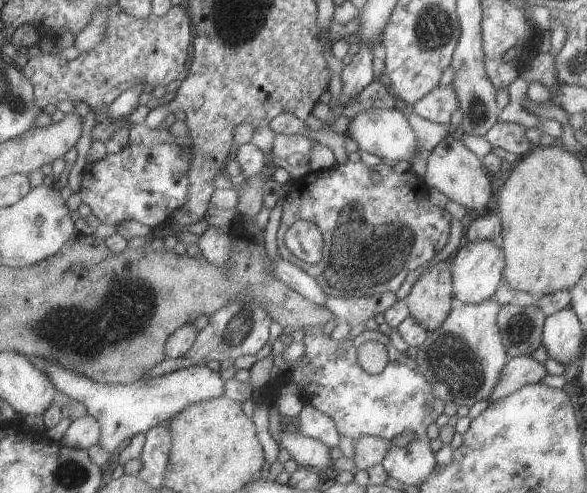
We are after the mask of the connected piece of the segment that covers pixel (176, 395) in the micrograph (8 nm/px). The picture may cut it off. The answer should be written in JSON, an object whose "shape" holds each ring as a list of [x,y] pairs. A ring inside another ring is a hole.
{"shape":[[[36,360],[44,372],[53,381],[54,386],[57,388],[59,395],[62,398],[78,401],[85,405],[90,411],[91,415],[94,415],[102,425],[102,439],[98,441],[97,445],[90,447],[87,451],[89,456],[97,465],[104,465],[110,461],[110,457],[120,449],[120,445],[126,441],[126,439],[132,439],[140,433],[148,433],[154,427],[164,423],[164,421],[171,422],[174,415],[178,415],[182,409],[186,409],[190,403],[198,403],[198,401],[209,401],[210,399],[220,398],[225,396],[226,383],[225,375],[219,371],[214,371],[208,367],[208,365],[198,365],[192,368],[179,370],[174,373],[168,373],[168,375],[160,375],[160,377],[154,377],[150,381],[138,381],[128,385],[108,385],[106,383],[96,383],[94,379],[86,377],[84,373],[78,373],[78,371],[72,371],[72,369],[66,369],[58,363],[52,363],[52,361],[38,361]]]}

